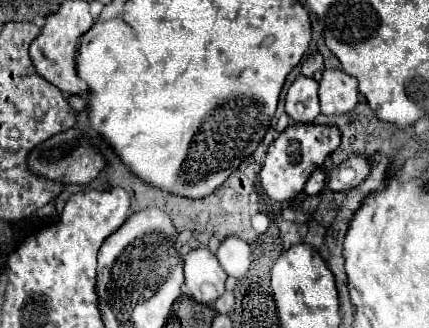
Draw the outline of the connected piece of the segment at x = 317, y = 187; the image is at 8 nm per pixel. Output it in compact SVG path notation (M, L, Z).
M317 169L317 171L309 177L309 181L307 181L307 185L305 185L305 193L307 193L307 195L319 195L321 189L323 189L323 185L325 185L325 171L323 171L323 169Z

